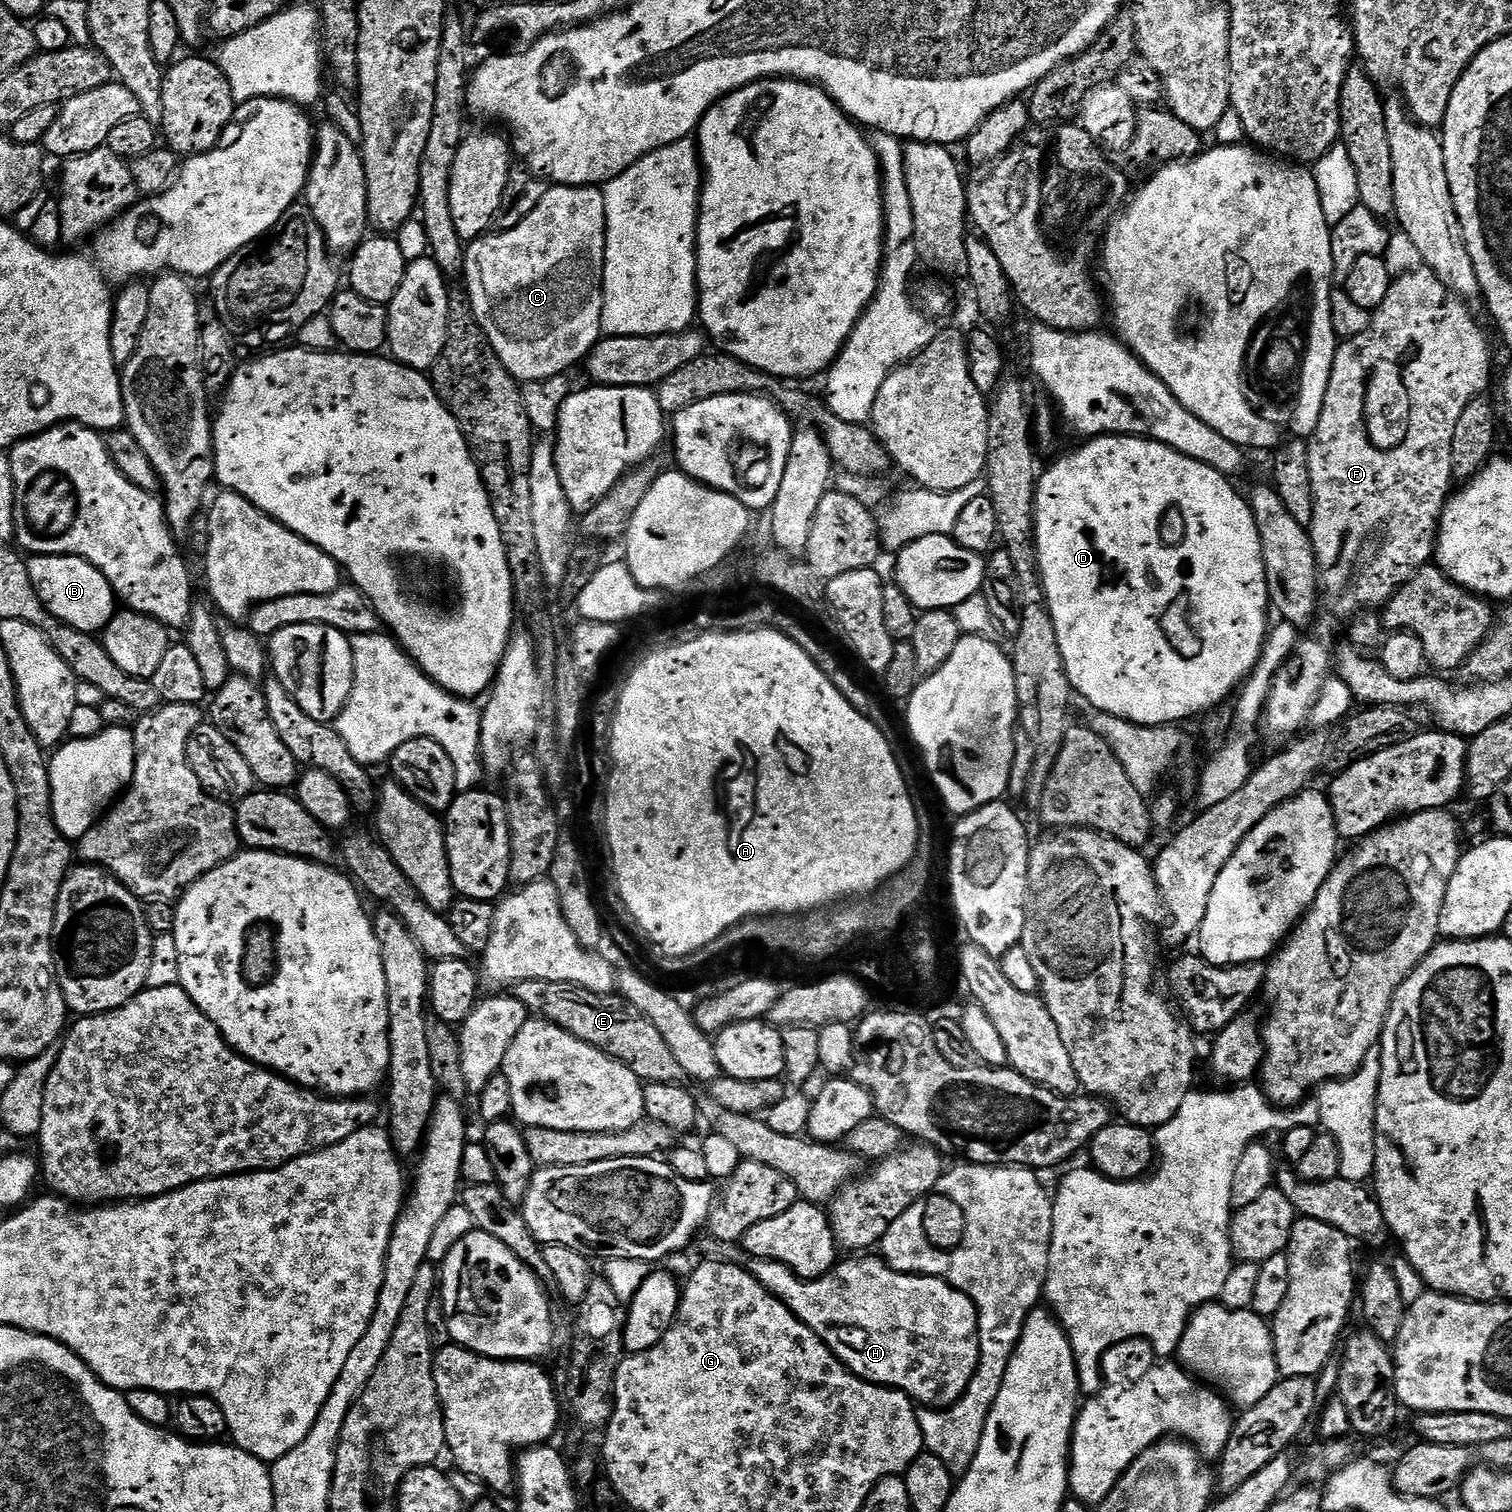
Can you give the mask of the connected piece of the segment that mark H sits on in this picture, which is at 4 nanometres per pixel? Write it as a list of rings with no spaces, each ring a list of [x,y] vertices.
[[[872,1254],[837,1263],[817,1280],[801,1280],[784,1264],[773,1260],[749,1259],[746,1269],[769,1295],[776,1297],[797,1316],[823,1344],[837,1356],[848,1371],[886,1388],[905,1392],[917,1405],[928,1410],[947,1410],[964,1395],[980,1361],[976,1337],[976,1308],[968,1296],[933,1276],[909,1276],[895,1272]]]

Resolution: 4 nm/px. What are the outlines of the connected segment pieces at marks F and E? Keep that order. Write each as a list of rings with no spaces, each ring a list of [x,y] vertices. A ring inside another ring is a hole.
[[[1423,270],[1424,272],[1408,272],[1405,276],[1397,275],[1393,279],[1390,290],[1386,294],[1384,301],[1371,313],[1368,329],[1362,334],[1358,334],[1352,340],[1345,340],[1336,349],[1336,357],[1332,363],[1332,373],[1326,386],[1326,396],[1322,402],[1322,410],[1318,418],[1318,426],[1313,430],[1312,435],[1307,437],[1308,444],[1308,486],[1312,491],[1313,500],[1313,520],[1307,526],[1306,531],[1311,541],[1312,554],[1318,573],[1318,592],[1322,597],[1322,608],[1338,619],[1347,621],[1356,615],[1357,612],[1365,610],[1376,610],[1386,604],[1391,599],[1396,589],[1400,588],[1405,581],[1405,573],[1409,570],[1419,570],[1429,563],[1434,556],[1434,541],[1438,531],[1438,521],[1440,513],[1444,508],[1444,501],[1450,495],[1448,483],[1454,480],[1452,470],[1452,455],[1450,454],[1450,442],[1454,438],[1454,426],[1458,426],[1458,418],[1462,418],[1462,410],[1471,400],[1477,399],[1480,392],[1491,376],[1492,352],[1488,349],[1488,340],[1484,337],[1482,329],[1476,325],[1474,317],[1468,313],[1468,308],[1456,296],[1451,296],[1449,285],[1441,280],[1435,272]],[[1378,378],[1378,388],[1396,388],[1400,384],[1402,390],[1402,402],[1400,402],[1400,418],[1406,418],[1400,426],[1402,428],[1388,428],[1398,420],[1388,420],[1386,408],[1376,404],[1376,414],[1380,418],[1374,420],[1374,428],[1368,426],[1368,394]]]
[[[520,980],[514,985],[514,995],[533,1017],[556,1024],[574,1034],[574,1038],[622,1062],[644,1084],[679,1085],[685,1079],[682,1066],[674,1062],[658,1030],[654,1030],[648,1019],[629,1007],[619,995],[591,992],[572,984],[555,984],[549,980]]]

